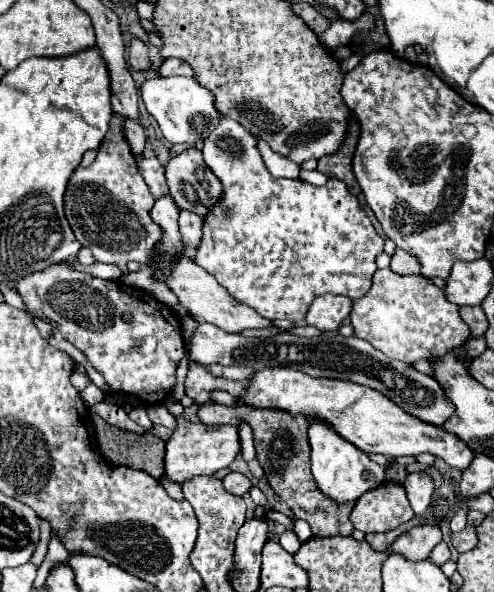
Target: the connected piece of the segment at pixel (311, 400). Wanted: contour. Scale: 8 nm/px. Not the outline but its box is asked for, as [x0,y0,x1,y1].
[241,367,475,471]

